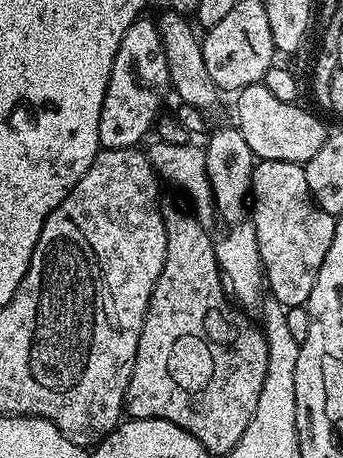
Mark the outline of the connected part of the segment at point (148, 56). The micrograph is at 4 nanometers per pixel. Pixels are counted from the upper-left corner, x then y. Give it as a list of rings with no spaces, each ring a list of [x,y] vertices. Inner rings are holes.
[[[138,18],[127,26],[127,34],[123,34],[123,42],[119,42],[119,50],[115,53],[115,62],[111,66],[111,78],[107,82],[107,94],[103,98],[103,110],[99,110],[99,142],[102,148],[136,148],[162,115],[161,103],[165,95],[170,95],[169,70],[167,54],[163,54],[163,42],[159,38],[156,19]]]

